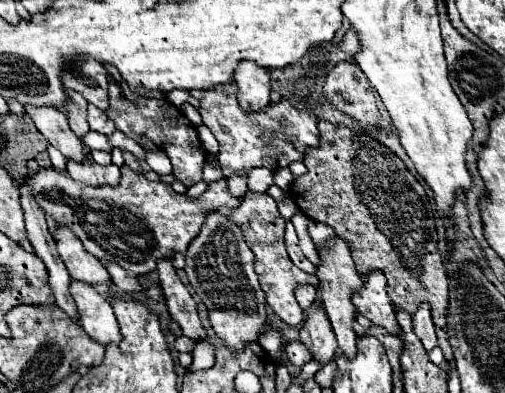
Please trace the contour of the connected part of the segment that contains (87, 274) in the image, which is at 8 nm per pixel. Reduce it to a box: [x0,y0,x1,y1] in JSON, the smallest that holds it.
[54,227,112,287]

